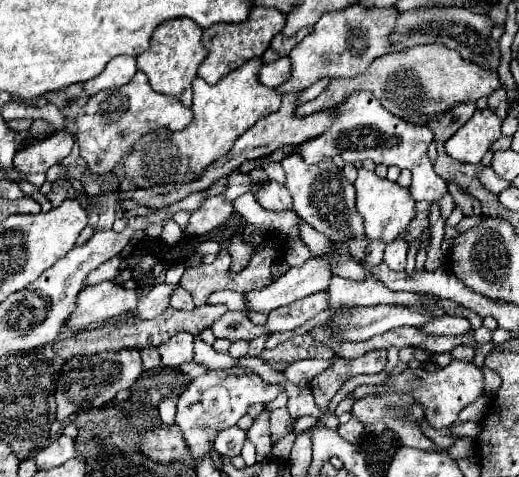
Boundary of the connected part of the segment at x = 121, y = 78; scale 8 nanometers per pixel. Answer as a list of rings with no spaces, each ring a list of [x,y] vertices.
[[[117,56],[107,64],[107,68],[97,78],[85,82],[85,92],[89,96],[93,96],[93,94],[97,94],[101,90],[119,88],[119,86],[131,82],[135,72],[137,72],[137,66],[135,66],[133,56]]]

